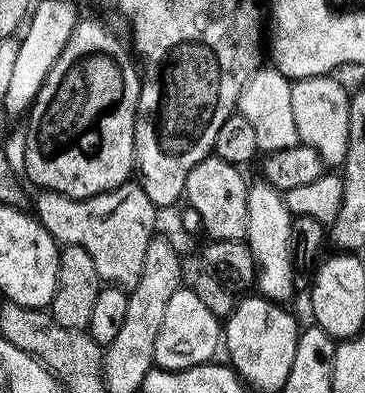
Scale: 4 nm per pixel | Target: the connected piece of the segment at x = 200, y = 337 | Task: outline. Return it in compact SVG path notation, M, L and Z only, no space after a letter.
M183 285L178 288L176 293L172 293L172 297L164 309L164 325L160 329L160 337L156 337L154 362L166 371L186 371L189 367L209 363L217 356L214 354L220 351L220 340L223 335L224 331L220 326L219 316L214 315L212 309L208 309L208 305L204 305L204 301L200 301L200 297L196 297L196 293L192 293L189 287Z

